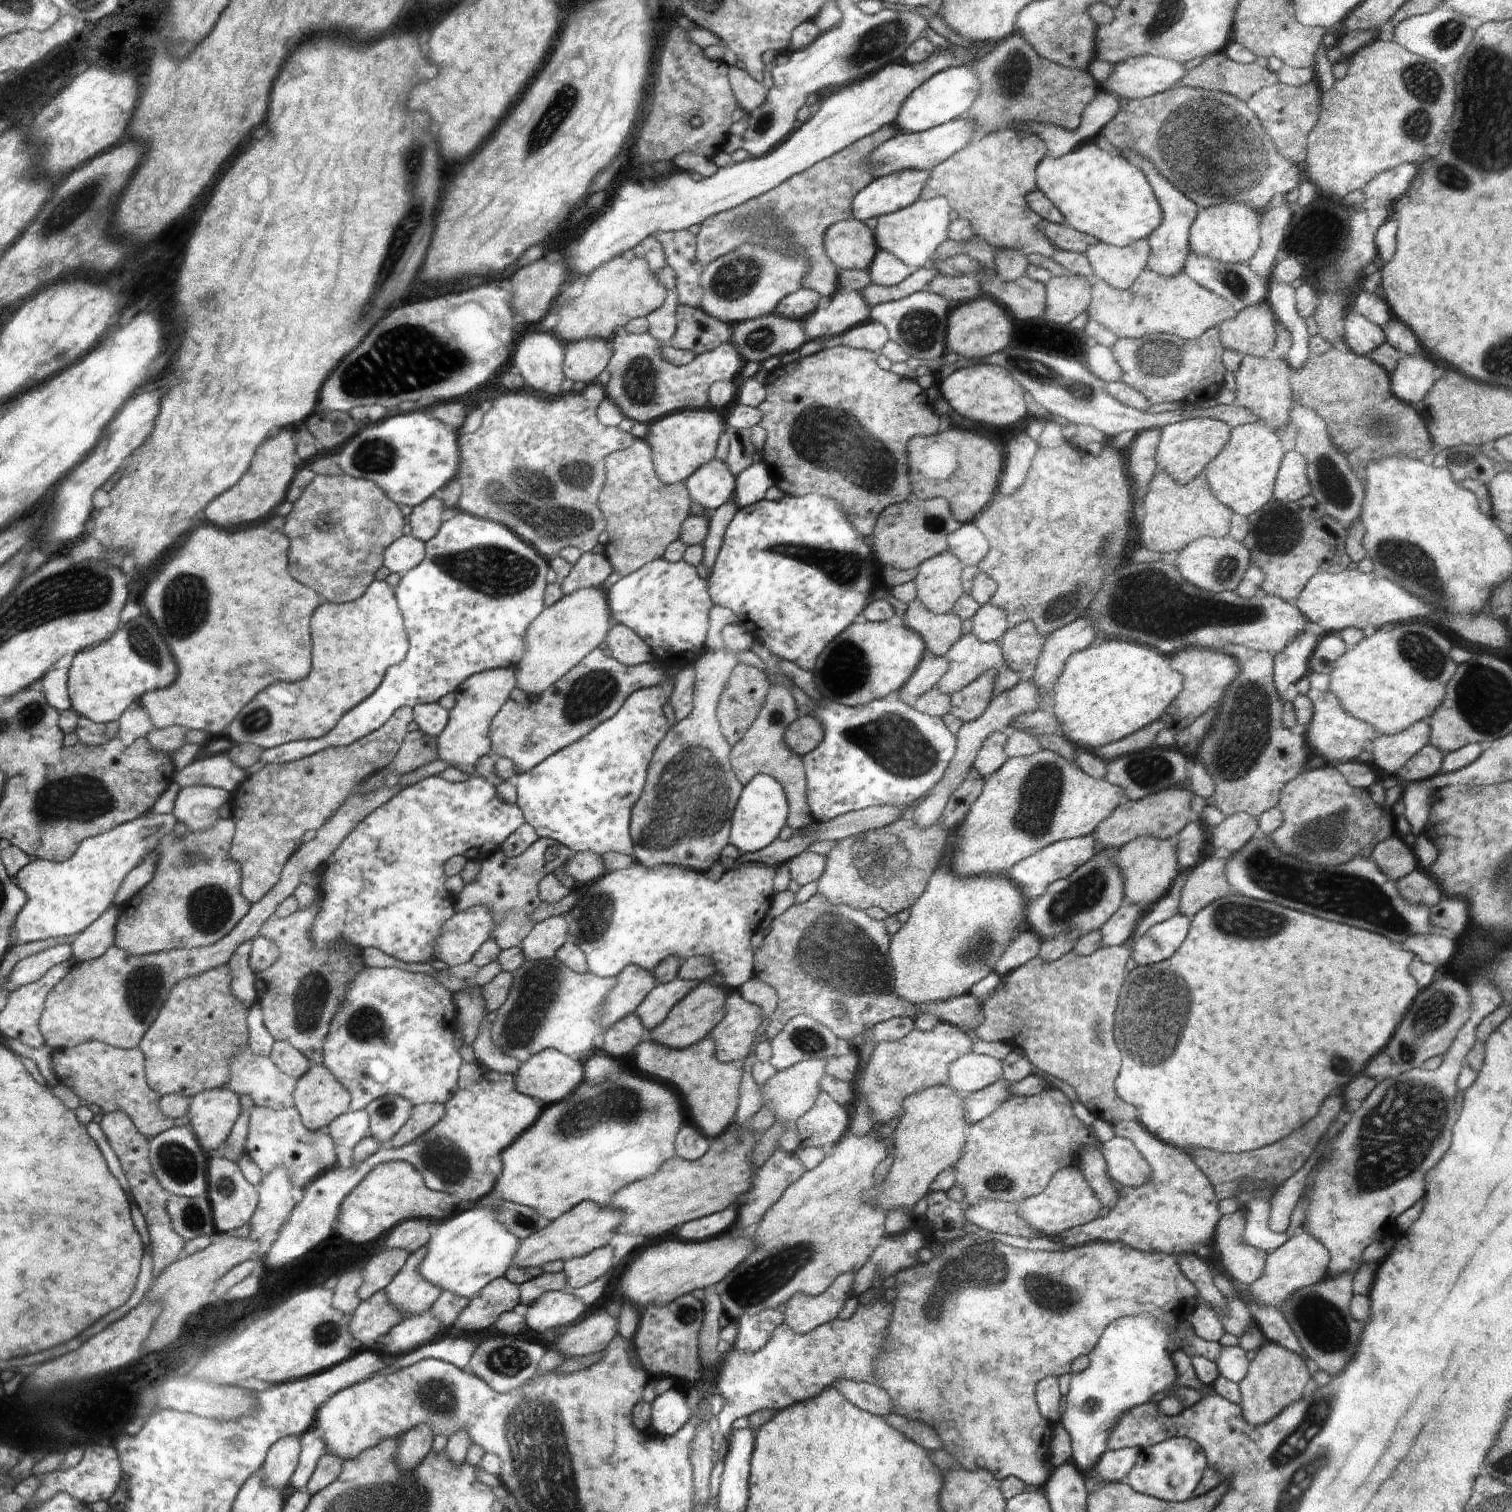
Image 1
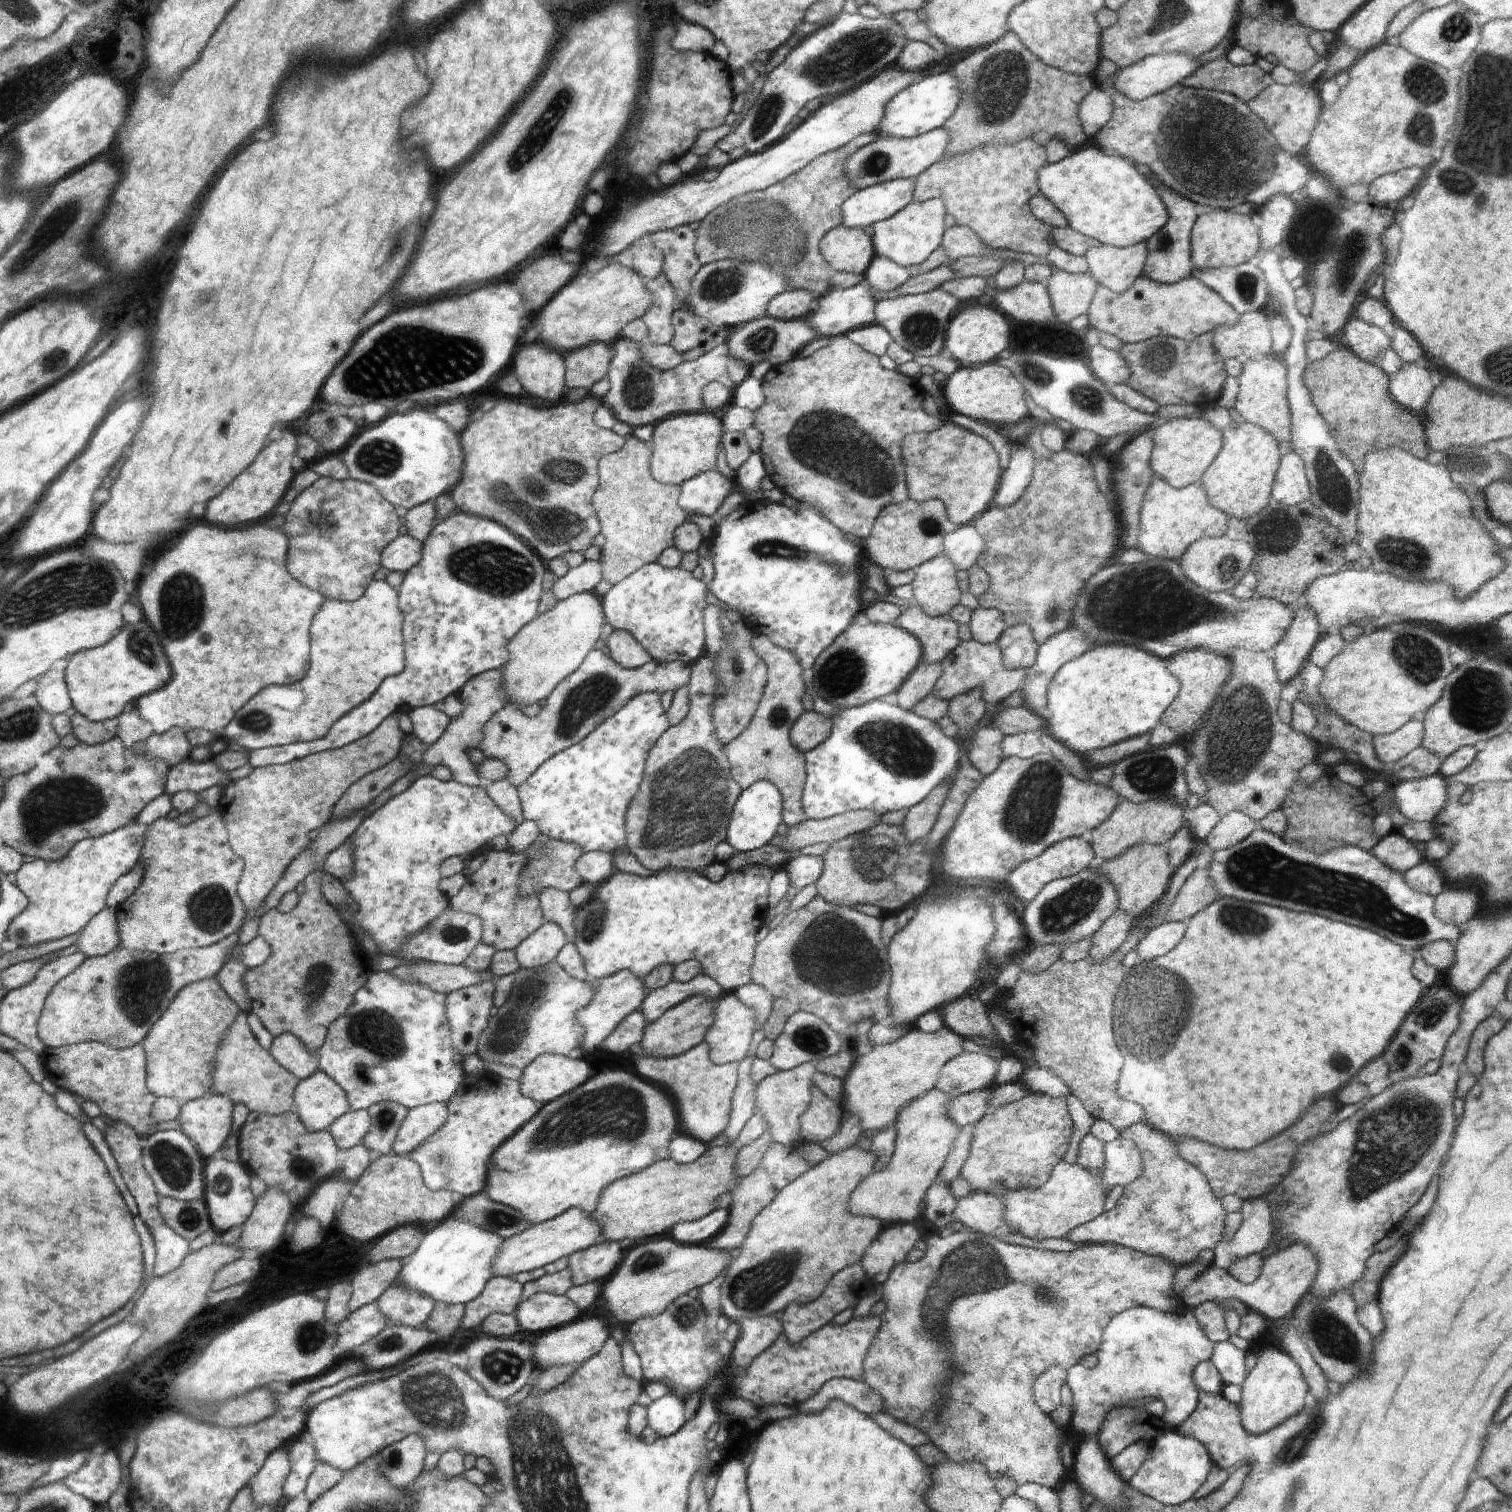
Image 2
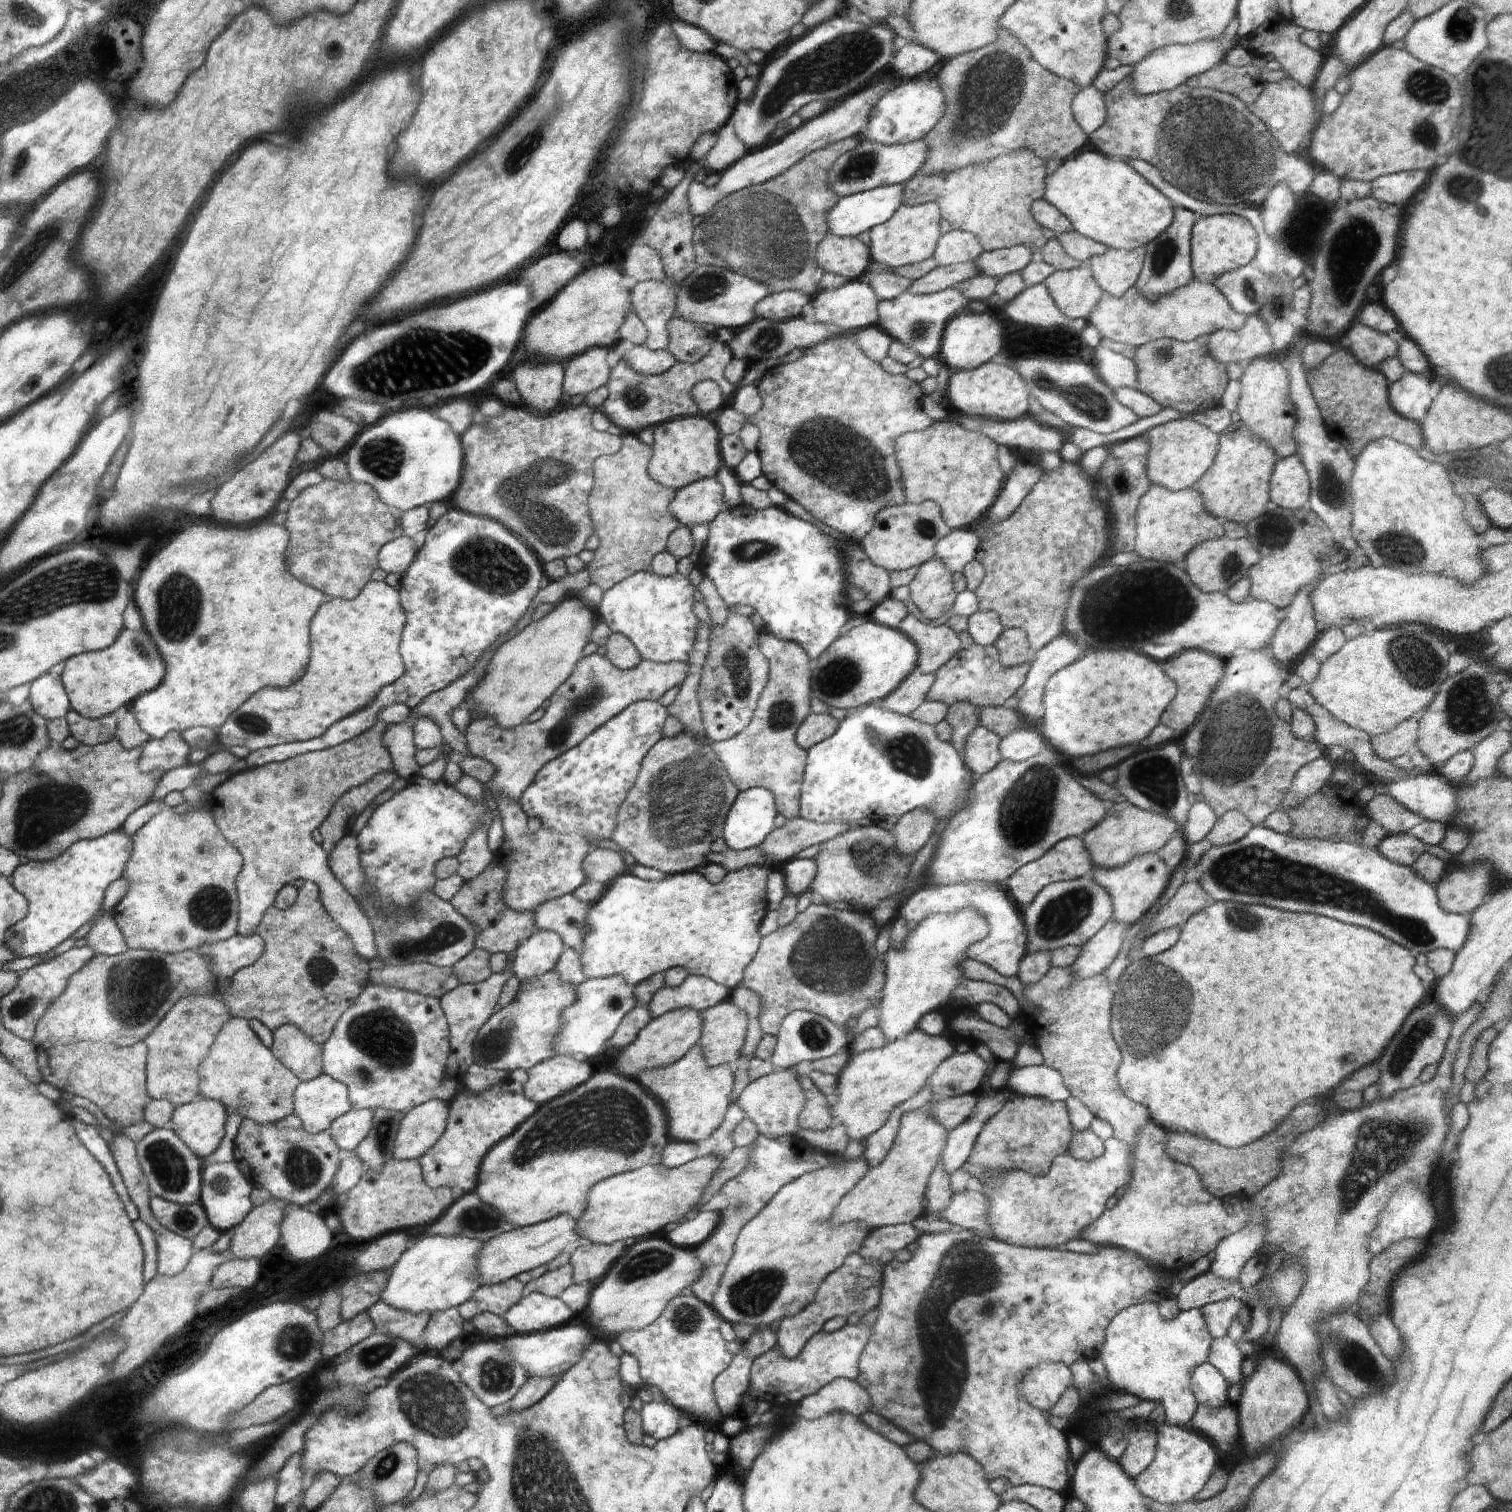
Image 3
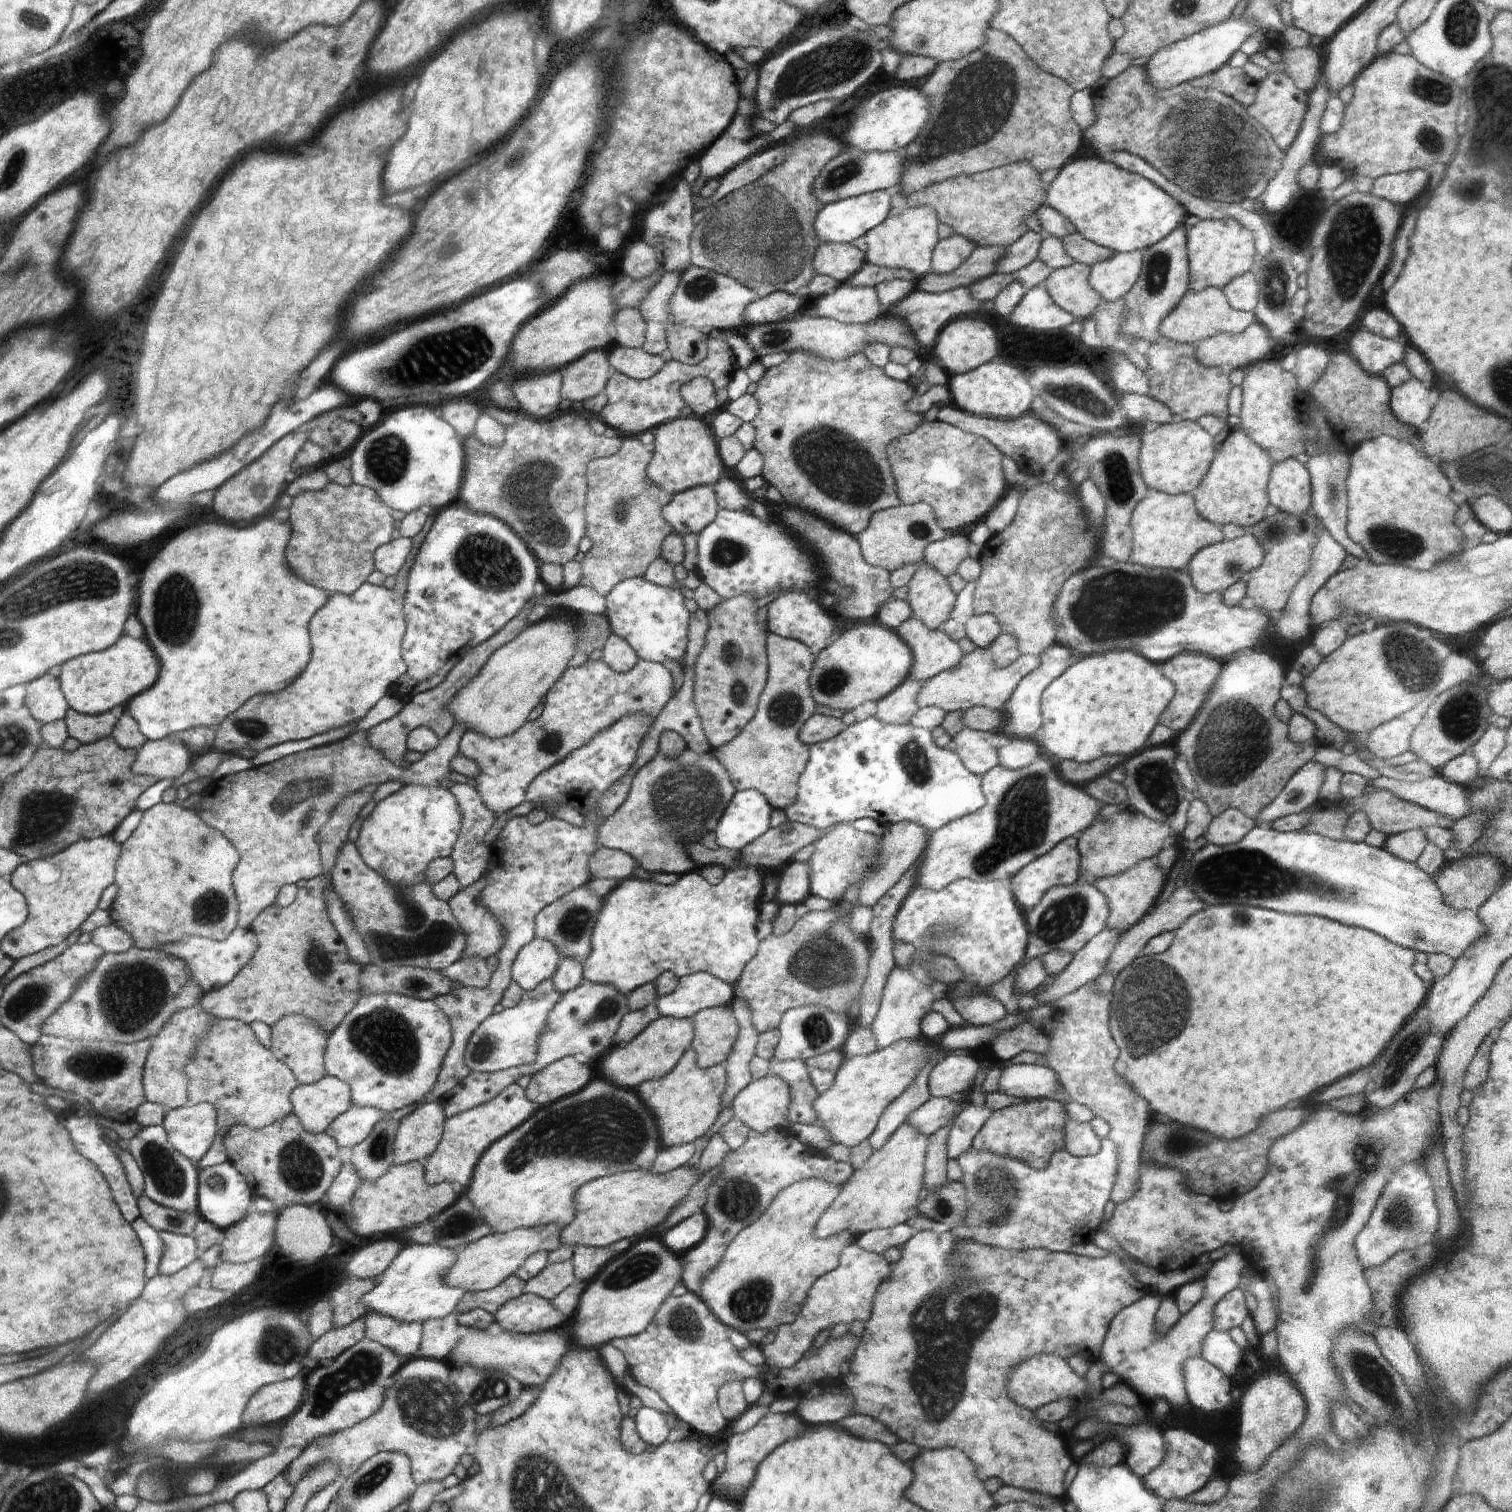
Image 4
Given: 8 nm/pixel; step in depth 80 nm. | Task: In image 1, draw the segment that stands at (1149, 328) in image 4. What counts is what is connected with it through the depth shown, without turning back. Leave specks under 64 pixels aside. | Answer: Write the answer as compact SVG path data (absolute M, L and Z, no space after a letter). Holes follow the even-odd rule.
M1120 147L1116 148L1116 150L1123 157L1130 159L1132 163L1137 165L1147 175L1147 179L1154 186L1154 191L1163 209L1163 222L1161 226L1156 231L1152 231L1152 234L1147 237L1150 241L1151 254L1147 260L1146 268L1167 277L1178 275L1183 270L1187 254L1190 252L1190 229L1192 223L1196 220L1199 208L1195 202L1184 196L1180 189L1177 189L1163 174L1160 174L1159 169L1151 163L1148 157L1141 155L1134 147Z

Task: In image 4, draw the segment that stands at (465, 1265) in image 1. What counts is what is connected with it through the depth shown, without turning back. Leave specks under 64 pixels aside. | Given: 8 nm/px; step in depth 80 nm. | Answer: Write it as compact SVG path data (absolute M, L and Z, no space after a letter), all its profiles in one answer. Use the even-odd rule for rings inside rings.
M406 1243L390 1266L377 1276L375 1287L363 1296L361 1303L367 1306L367 1310L396 1317L399 1321L424 1322L445 1317L455 1310L466 1292L445 1283L445 1272L450 1273L459 1260L459 1248L438 1243Z

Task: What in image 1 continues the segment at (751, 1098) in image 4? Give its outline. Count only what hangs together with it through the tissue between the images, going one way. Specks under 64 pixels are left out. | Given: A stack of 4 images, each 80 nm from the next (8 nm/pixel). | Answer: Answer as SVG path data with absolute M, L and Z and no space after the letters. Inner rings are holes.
M808 1059L796 1063L794 1067L787 1068L783 1071L777 1071L770 1080L763 1086L763 1100L769 1100L774 1103L775 1111L777 1112L777 1120L786 1122L786 1130L784 1137L781 1137L780 1148L785 1153L790 1153L796 1156L796 1150L802 1145L799 1142L796 1132L796 1122L803 1115L809 1112L814 1106L816 1097L821 1091L820 1079L825 1075L825 1059Z

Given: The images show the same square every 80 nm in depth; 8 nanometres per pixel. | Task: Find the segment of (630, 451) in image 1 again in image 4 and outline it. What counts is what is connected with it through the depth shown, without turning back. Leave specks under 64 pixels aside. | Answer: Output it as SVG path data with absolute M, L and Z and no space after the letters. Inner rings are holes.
M639 437L623 438L623 446L609 457L592 459L592 492L588 492L588 538L592 540L592 548L585 552L581 564L582 574L579 584L592 586L598 594L606 596L615 584L630 577L646 575L647 568L659 558L662 544L673 530L672 524L662 515L664 508L674 496L660 488L647 475L654 452Z

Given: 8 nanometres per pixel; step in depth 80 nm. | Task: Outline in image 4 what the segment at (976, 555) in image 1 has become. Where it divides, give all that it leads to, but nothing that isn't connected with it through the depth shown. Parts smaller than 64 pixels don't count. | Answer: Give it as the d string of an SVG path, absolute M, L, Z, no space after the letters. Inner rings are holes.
M966 533L948 534L925 549L924 563L932 565L944 576L957 572L958 565L969 556L969 541Z

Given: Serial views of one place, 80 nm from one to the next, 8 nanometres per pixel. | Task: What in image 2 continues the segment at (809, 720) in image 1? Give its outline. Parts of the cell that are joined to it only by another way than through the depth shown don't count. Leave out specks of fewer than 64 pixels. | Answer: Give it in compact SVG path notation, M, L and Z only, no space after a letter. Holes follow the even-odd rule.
M804 711L791 728L791 743L800 752L808 752L819 746L831 732L831 720L814 711Z

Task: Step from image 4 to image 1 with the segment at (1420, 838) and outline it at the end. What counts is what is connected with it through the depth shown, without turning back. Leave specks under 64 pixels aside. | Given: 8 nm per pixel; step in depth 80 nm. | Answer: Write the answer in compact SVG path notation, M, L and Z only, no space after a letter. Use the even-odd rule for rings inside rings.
M1396 834L1377 844L1372 851L1371 859L1393 881L1418 868L1413 849Z

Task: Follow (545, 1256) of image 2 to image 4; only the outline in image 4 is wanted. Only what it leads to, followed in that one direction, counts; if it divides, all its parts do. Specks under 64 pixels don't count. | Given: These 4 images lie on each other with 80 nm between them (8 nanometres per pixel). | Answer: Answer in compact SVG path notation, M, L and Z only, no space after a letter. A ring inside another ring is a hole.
M550 1223L544 1227L519 1228L505 1233L492 1232L473 1243L460 1246L461 1254L453 1270L445 1272L445 1283L456 1285L468 1291L487 1291L514 1275L524 1261L535 1253L556 1251L564 1246L561 1239L561 1226Z

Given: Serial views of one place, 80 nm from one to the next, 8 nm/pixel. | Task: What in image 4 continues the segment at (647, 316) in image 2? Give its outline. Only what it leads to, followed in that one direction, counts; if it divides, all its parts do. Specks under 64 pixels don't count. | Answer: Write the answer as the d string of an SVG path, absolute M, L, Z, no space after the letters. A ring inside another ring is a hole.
M664 271L657 283L648 289L636 308L645 318L645 341L642 348L653 355L667 355L666 327L672 321L670 301L678 286L680 272Z

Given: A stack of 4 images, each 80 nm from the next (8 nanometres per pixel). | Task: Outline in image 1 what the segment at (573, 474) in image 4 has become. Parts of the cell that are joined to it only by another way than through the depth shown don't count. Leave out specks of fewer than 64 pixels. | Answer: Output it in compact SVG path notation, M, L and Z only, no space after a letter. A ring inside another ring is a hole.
M598 382L586 385L578 394L565 392L564 396L554 400L544 400L522 390L498 396L492 402L492 408L483 415L478 430L460 435L459 445L463 452L458 478L462 483L462 492L455 510L508 524L512 532L539 549L542 556L555 558L566 547L579 548L583 553L592 550L598 542L598 536L606 528L604 516L596 506L598 494L604 486L604 458L616 450L631 447L636 439L631 432L624 432L617 426L600 424L596 418L596 408L605 397L606 388ZM558 478L590 480L568 482ZM528 480L534 480L536 484Z

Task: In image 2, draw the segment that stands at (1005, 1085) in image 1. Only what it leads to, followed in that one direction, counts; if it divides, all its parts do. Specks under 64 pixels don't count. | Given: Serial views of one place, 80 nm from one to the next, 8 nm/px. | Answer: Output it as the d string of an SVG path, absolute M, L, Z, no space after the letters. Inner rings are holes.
M992 1085L981 1091L972 1091L953 1098L947 1104L947 1115L961 1128L964 1125L975 1125L985 1115L993 1095L992 1090L996 1088L997 1086Z

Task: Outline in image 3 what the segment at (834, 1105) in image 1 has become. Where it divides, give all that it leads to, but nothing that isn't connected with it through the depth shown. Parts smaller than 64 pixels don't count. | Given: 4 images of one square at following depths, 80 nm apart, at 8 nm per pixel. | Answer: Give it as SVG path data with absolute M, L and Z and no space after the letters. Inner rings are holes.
M799 1074L799 1079L805 1094L805 1105L797 1118L799 1126L806 1130L826 1130L837 1126L839 1120L833 1119L827 1107L830 1101L819 1091L809 1075Z

